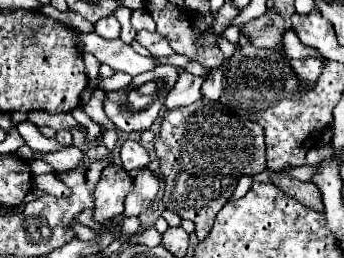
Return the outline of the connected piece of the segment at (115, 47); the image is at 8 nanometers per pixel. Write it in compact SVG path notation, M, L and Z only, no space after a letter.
M95 31L75 33L75 45L79 51L89 51L91 55L95 55L99 63L107 63L115 71L123 71L133 77L145 71L153 71L153 67L159 67L157 57L143 57L135 53L131 45L125 45L121 39L103 39Z

